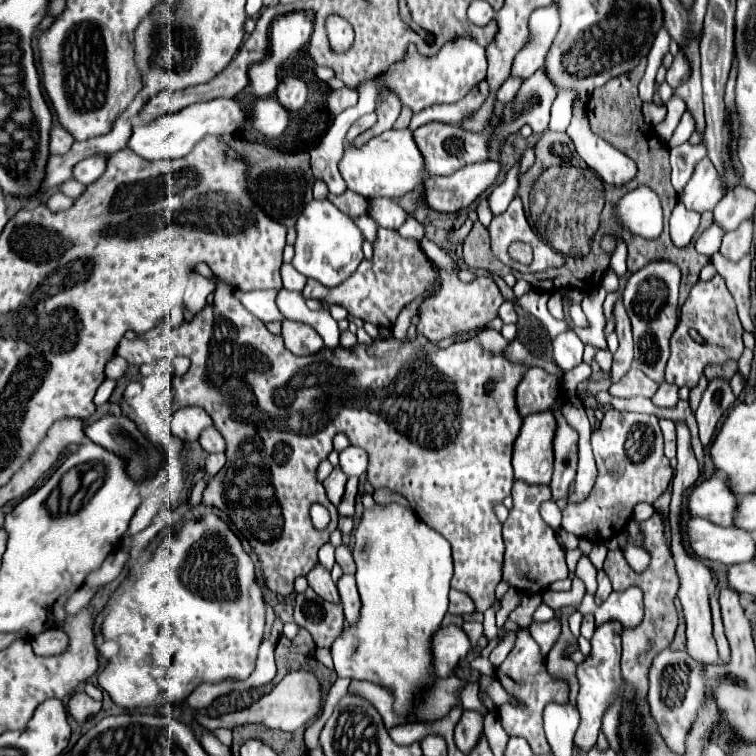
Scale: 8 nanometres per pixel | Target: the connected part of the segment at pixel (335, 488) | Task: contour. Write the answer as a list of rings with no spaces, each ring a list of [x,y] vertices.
[[[335,466],[333,472],[323,480],[323,486],[325,486],[327,496],[329,496],[333,506],[339,506],[343,492],[345,492],[345,482],[347,482],[347,476],[343,474],[343,470],[339,466]]]

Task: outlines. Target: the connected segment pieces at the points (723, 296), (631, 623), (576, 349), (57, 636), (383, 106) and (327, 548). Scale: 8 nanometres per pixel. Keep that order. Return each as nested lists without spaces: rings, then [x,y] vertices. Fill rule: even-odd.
[[[715,274],[715,276],[713,276],[711,280],[707,280],[707,282],[705,282],[705,280],[699,280],[699,282],[693,286],[689,298],[685,300],[685,304],[683,304],[683,308],[681,308],[679,326],[677,326],[673,338],[670,340],[671,352],[665,368],[665,382],[677,384],[679,388],[681,388],[681,386],[695,388],[697,382],[699,382],[699,378],[703,376],[703,370],[705,370],[709,364],[723,364],[723,362],[727,362],[727,360],[739,360],[739,358],[741,358],[741,354],[743,354],[743,350],[745,350],[741,336],[743,336],[743,328],[741,328],[741,322],[739,322],[739,318],[737,318],[735,300],[733,300],[733,296],[731,296],[731,292],[729,292],[725,280],[723,280],[719,274]],[[689,328],[695,328],[697,332],[703,332],[703,338],[705,338],[705,340],[711,340],[711,342],[707,342],[705,346],[703,346],[703,344],[697,344],[697,342],[689,336]]]
[[[629,586],[621,592],[611,592],[609,598],[601,605],[596,605],[594,596],[586,594],[579,611],[595,616],[595,626],[617,620],[625,628],[635,628],[643,620],[643,592],[637,586]]]
[[[571,332],[559,334],[555,340],[551,340],[551,348],[553,348],[553,360],[563,372],[573,370],[575,366],[581,364],[583,342],[577,338],[577,334]]]
[[[51,628],[43,634],[39,634],[39,640],[31,640],[31,646],[37,656],[63,654],[69,646],[69,636],[61,628]]]
[[[385,94],[383,98],[381,98],[381,102],[379,102],[379,106],[377,106],[377,116],[379,116],[379,120],[377,120],[377,126],[373,126],[373,128],[369,128],[369,130],[365,130],[365,134],[359,134],[357,138],[355,138],[355,146],[357,148],[361,148],[363,144],[367,144],[371,138],[375,138],[375,136],[379,136],[379,134],[383,134],[385,130],[391,130],[393,128],[393,124],[395,124],[395,120],[397,120],[397,116],[399,116],[399,110],[401,110],[401,102],[397,100],[397,96],[395,94]]]
[[[331,544],[321,546],[321,550],[319,550],[319,562],[321,562],[327,570],[333,568],[333,564],[335,564],[335,548],[333,548]]]

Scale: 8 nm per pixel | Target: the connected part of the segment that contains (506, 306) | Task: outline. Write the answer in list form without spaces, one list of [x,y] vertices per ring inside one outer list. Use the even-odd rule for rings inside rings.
[[[503,302],[499,308],[499,318],[503,320],[503,324],[515,324],[517,322],[517,312],[515,312],[515,304],[513,302]]]

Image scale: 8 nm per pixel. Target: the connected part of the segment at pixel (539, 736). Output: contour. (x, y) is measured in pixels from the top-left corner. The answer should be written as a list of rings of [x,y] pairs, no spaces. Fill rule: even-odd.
[[[523,628],[517,634],[517,642],[515,642],[513,652],[505,658],[505,662],[501,666],[495,668],[495,676],[501,682],[501,686],[509,694],[513,694],[513,698],[517,698],[517,704],[503,704],[497,708],[503,730],[509,736],[523,736],[535,754],[547,754],[549,742],[547,742],[545,732],[543,732],[541,714],[549,702],[565,704],[569,700],[569,684],[561,678],[553,678],[547,672],[547,656],[541,654],[539,644],[533,640],[533,636],[529,634],[527,628]]]

